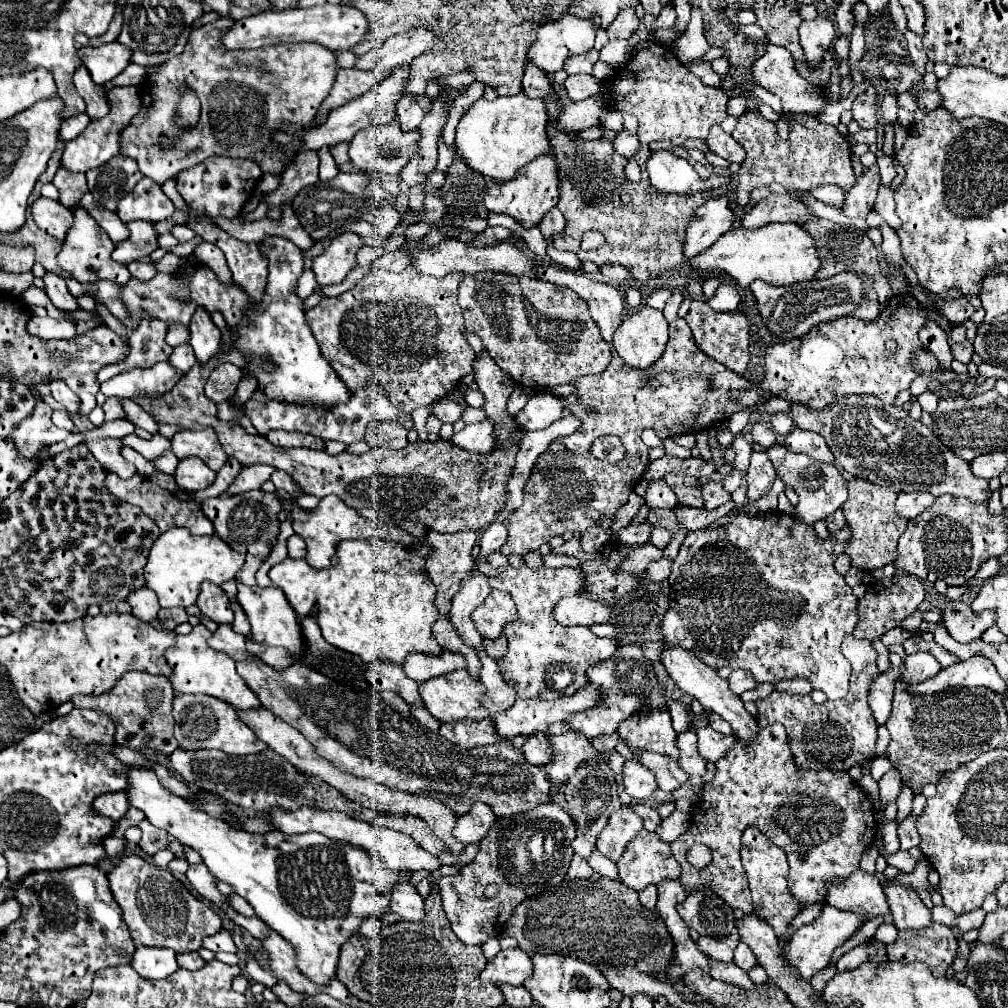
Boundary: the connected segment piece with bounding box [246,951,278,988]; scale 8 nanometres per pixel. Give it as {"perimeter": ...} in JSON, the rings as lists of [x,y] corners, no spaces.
{"perimeter":[[[249,951],[247,953],[246,966],[246,971],[255,982],[262,983],[267,988],[273,987],[278,982],[270,972],[268,974],[258,965],[255,957]]]}

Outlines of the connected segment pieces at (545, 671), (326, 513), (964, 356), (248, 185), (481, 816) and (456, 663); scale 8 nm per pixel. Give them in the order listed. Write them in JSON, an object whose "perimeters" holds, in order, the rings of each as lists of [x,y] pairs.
{"perimeters":[[[[505,566],[497,570],[499,574],[489,578],[493,588],[501,588],[511,594],[517,606],[517,620],[505,624],[503,634],[509,640],[509,652],[499,660],[499,670],[507,684],[517,690],[517,698],[561,698],[577,692],[587,684],[587,668],[609,660],[617,650],[613,638],[599,638],[589,628],[583,626],[561,626],[553,618],[553,606],[559,598],[575,596],[581,586],[579,568],[513,568]]],[[[325,496],[319,506],[311,512],[303,512],[297,508],[297,504],[293,504],[293,530],[295,534],[299,534],[305,544],[307,544],[307,564],[313,568],[329,568],[331,564],[331,556],[335,554],[335,548],[341,540],[349,540],[349,538],[381,538],[385,536],[385,540],[391,542],[399,542],[399,544],[413,544],[413,536],[407,534],[405,530],[401,530],[395,524],[383,524],[379,520],[369,520],[359,516],[353,508],[349,508],[339,496]]],[[[949,340],[949,346],[951,346],[951,354],[953,354],[953,358],[955,360],[959,360],[959,362],[963,362],[963,364],[969,364],[971,362],[971,356],[973,356],[973,344],[969,342],[969,340],[965,340],[965,342],[953,342],[953,340]]],[[[209,158],[185,172],[177,178],[177,192],[191,206],[191,210],[199,214],[207,214],[211,218],[237,218],[245,202],[253,196],[253,190],[261,178],[261,168],[251,160],[231,160],[231,158]]],[[[475,802],[467,814],[457,818],[453,836],[463,844],[473,844],[473,842],[477,844],[489,832],[493,822],[495,822],[495,814],[491,812],[491,808],[483,802]]],[[[441,652],[439,656],[425,656],[425,654],[409,654],[403,670],[411,680],[425,682],[435,676],[443,676],[457,668],[465,668],[465,656],[455,652]]]]}

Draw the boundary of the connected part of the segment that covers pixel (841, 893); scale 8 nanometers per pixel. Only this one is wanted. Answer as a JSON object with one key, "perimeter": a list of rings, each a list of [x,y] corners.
{"perimeter":[[[863,870],[853,872],[853,876],[841,882],[835,882],[827,890],[827,904],[839,910],[855,912],[863,920],[891,914],[881,882],[875,878],[875,874],[867,874]]]}

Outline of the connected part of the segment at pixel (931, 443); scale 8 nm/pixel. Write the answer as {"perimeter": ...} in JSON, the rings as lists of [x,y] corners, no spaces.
{"perimeter":[[[845,396],[821,412],[793,404],[789,416],[797,428],[817,430],[829,444],[835,460],[839,460],[851,476],[893,488],[895,492],[931,492],[933,496],[951,494],[969,498],[977,504],[989,502],[991,498],[989,482],[973,476],[963,458],[945,448],[931,428],[913,420],[903,408],[881,404],[877,398]]]}

